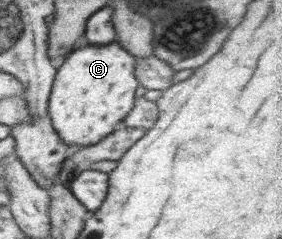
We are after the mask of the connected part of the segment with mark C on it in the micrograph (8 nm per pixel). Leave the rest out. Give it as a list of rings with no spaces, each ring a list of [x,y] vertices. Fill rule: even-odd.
[[[116,41],[74,49],[57,64],[56,76],[48,99],[48,115],[59,137],[68,145],[90,146],[113,133],[133,109],[135,91],[140,86],[135,77],[136,59]]]

